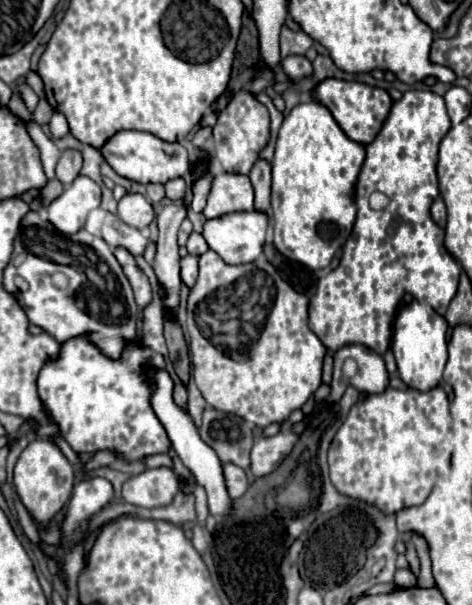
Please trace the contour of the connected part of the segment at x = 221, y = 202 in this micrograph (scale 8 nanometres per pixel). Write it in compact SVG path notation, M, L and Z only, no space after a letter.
M233 172L215 174L207 206L203 210L205 218L219 218L241 210L253 210L253 186L249 176Z

